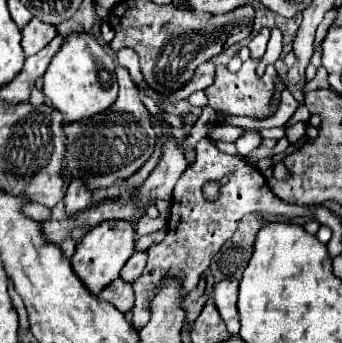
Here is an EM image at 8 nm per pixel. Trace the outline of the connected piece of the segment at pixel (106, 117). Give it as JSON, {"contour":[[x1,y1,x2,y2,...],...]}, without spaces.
{"contour":[[118,66,116,76,118,76,120,92,110,112,90,116,88,120,64,124,66,156,64,156,62,176,66,186,72,180,84,180,84,186,88,190,108,188,132,176,154,152,156,132,152,128,152,116,142,104,142,96,136,84,132,82,132,78,128,76,128,70]]}

